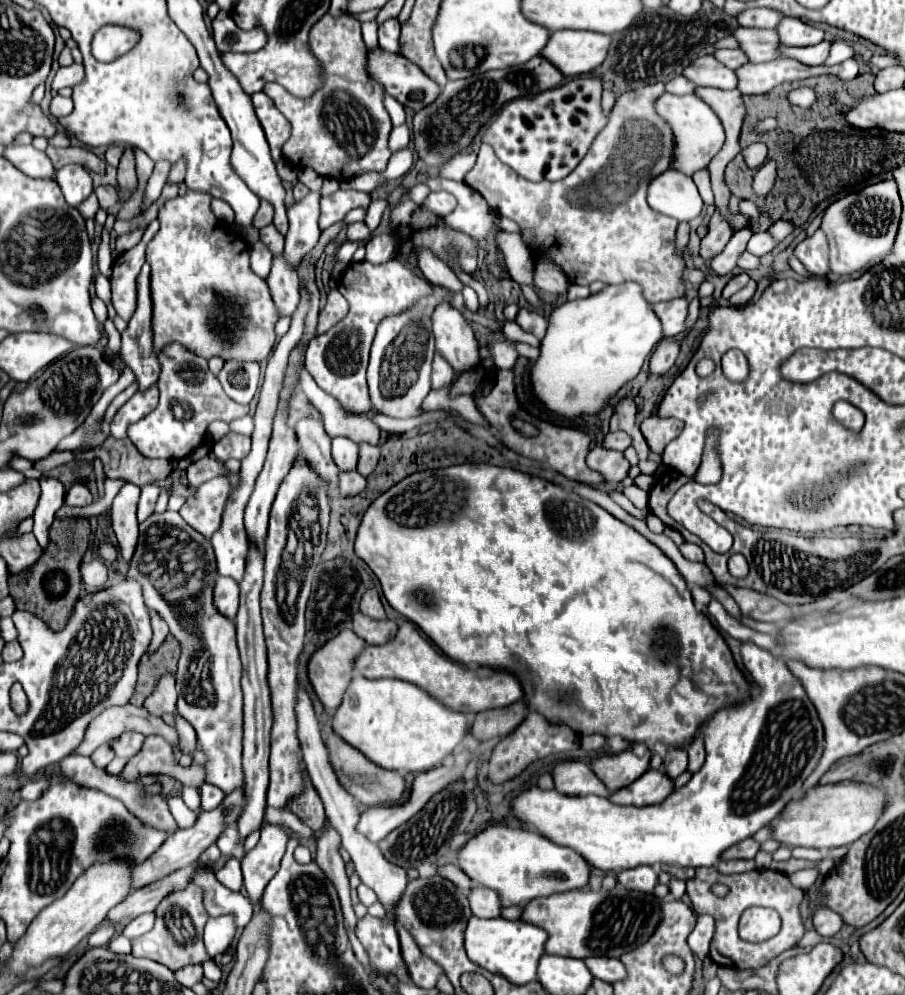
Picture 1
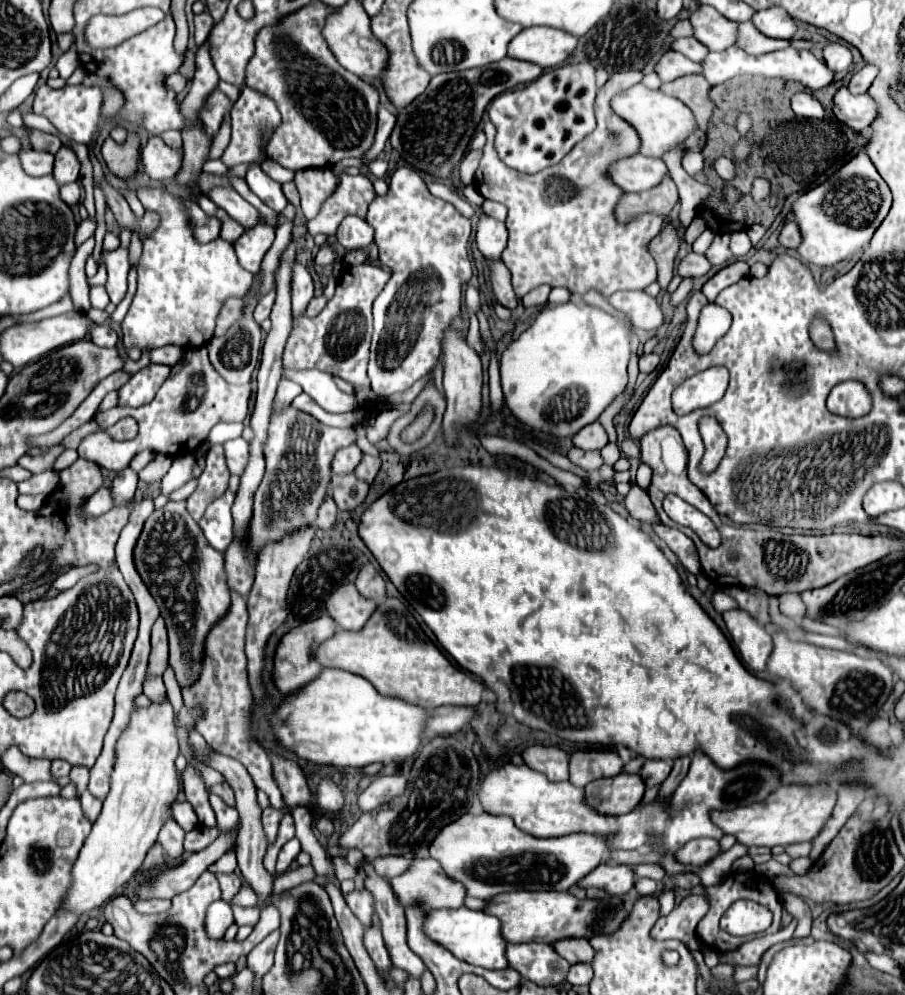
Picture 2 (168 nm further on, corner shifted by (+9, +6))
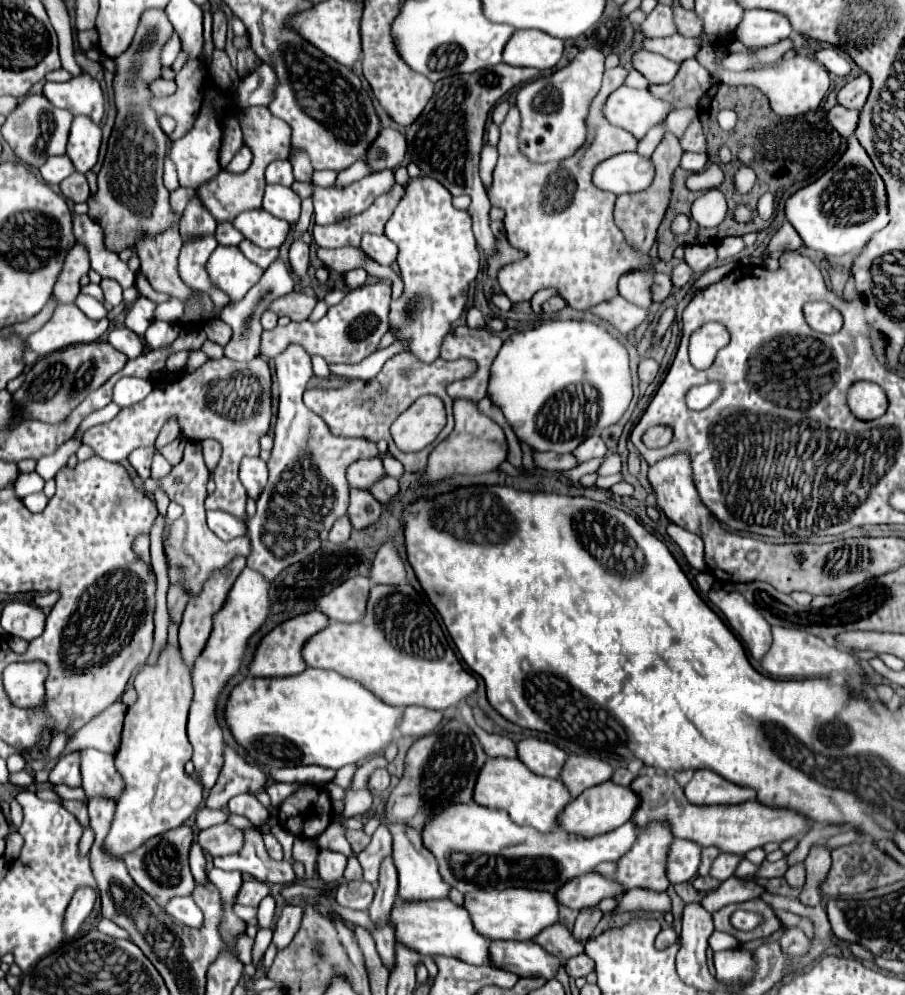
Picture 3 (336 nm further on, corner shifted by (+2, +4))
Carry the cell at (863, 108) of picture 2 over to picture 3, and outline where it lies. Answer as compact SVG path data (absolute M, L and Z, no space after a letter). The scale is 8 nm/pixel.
M834 105L826 111L826 121L828 121L828 125L832 125L832 129L836 129L840 133L840 137L846 139L846 137L854 135L854 129L858 123L858 111Z

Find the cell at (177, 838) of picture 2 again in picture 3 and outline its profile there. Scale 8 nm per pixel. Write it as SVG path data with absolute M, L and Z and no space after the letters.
M198 843L192 845L192 853L190 853L190 869L192 869L192 875L194 875L196 883L202 883L202 885L208 883L208 877L206 877L206 857L204 857L204 851L200 849Z

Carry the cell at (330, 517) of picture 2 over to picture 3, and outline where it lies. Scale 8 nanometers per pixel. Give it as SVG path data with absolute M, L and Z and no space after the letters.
M342 517L342 519L338 519L338 521L336 521L336 525L330 529L328 539L330 539L332 543L344 543L344 541L348 541L350 531L352 531L350 519L348 519L348 517Z

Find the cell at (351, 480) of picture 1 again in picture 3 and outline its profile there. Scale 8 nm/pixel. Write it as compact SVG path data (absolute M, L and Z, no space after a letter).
M360 489L350 491L350 507L348 517L354 529L366 529L374 525L382 515L382 505L368 493Z

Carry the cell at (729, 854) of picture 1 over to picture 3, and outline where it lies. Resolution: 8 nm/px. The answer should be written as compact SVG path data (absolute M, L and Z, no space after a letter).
M686 839L672 841L672 849L668 851L668 861L666 861L668 881L672 885L684 883L696 877L698 865L700 865L700 851L702 847L692 841L686 841Z

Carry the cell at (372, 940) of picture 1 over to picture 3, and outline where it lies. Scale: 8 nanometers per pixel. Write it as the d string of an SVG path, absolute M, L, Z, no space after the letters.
M350 881L346 885L340 885L338 893L336 893L336 901L342 907L362 909L362 911L366 911L370 907L372 897L374 897L374 885L366 883L366 881Z

